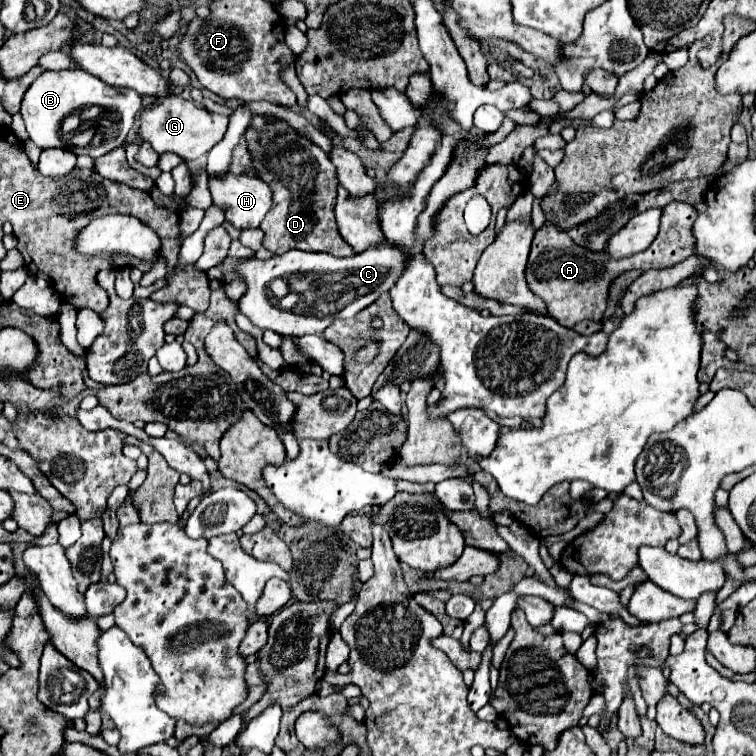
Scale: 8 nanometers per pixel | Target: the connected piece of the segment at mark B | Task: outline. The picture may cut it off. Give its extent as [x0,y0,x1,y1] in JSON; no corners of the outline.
[21,70,143,158]

